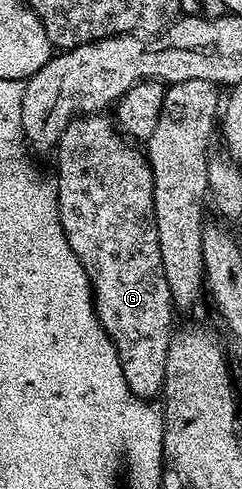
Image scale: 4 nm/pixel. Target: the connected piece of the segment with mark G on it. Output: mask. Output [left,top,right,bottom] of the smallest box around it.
[55,113,175,400]

